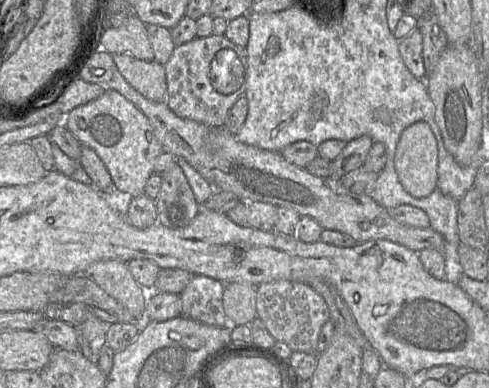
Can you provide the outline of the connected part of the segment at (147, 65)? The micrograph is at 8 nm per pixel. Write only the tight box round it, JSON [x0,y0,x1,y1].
[112,54,167,103]

